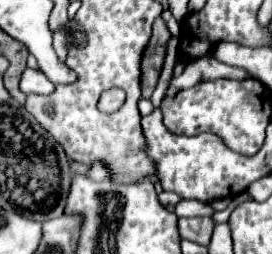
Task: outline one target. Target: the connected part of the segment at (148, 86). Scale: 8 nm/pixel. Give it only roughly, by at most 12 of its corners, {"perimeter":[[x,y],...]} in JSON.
{"perimeter":[[154,20],[152,40],[142,58],[142,96],[150,98],[172,34]]}

